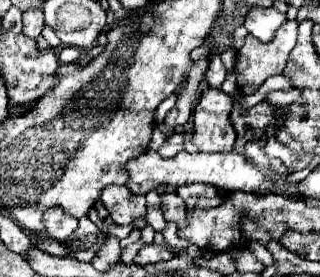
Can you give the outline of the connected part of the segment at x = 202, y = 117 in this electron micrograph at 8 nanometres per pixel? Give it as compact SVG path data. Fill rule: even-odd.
M207 87L201 93L199 103L193 113L193 143L199 151L215 153L215 151L231 151L235 143L235 131L229 123L229 113L233 107L233 99L225 95L221 89Z

